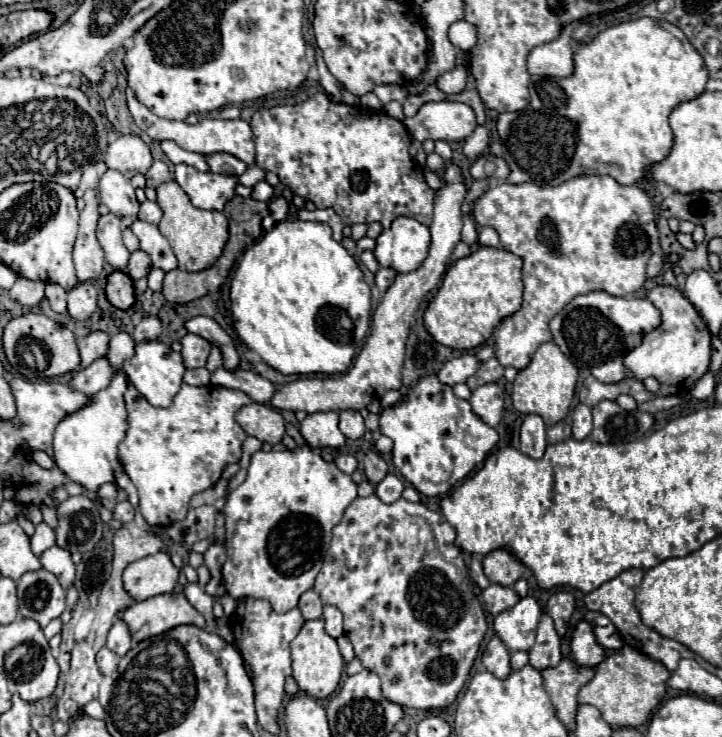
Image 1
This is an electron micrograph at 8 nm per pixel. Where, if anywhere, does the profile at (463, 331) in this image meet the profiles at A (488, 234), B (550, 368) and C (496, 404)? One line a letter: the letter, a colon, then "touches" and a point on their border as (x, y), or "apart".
A: touches (490, 246)
B: apart
C: apart

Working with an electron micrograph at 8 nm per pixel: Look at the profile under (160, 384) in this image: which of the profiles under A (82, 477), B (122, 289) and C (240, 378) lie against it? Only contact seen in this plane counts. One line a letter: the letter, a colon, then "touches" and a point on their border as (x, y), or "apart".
A: touches (125, 374)
B: apart
C: apart

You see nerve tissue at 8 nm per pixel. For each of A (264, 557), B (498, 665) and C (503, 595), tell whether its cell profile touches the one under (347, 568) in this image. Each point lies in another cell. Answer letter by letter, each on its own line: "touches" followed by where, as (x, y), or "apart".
A: touches (330, 541)
B: touches (481, 649)
C: touches (481, 603)

